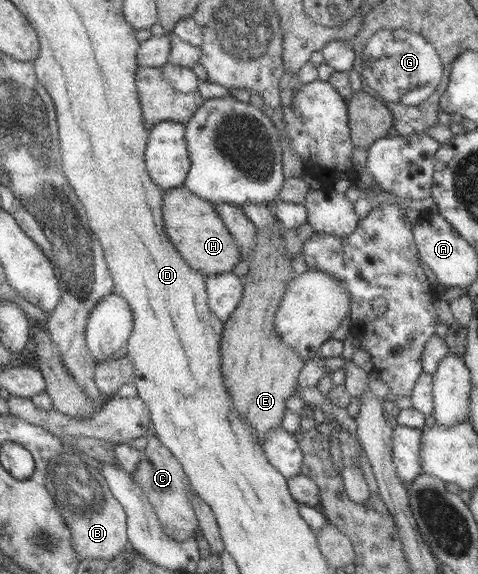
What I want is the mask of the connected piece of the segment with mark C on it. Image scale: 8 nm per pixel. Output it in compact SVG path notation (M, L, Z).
M157 435L149 437L146 448L142 451L142 458L138 470L133 474L150 502L154 504L158 518L166 530L166 534L178 541L194 538L200 533L200 520L194 510L194 502L190 500L190 478L186 475L182 463L174 456L173 451L165 445Z

